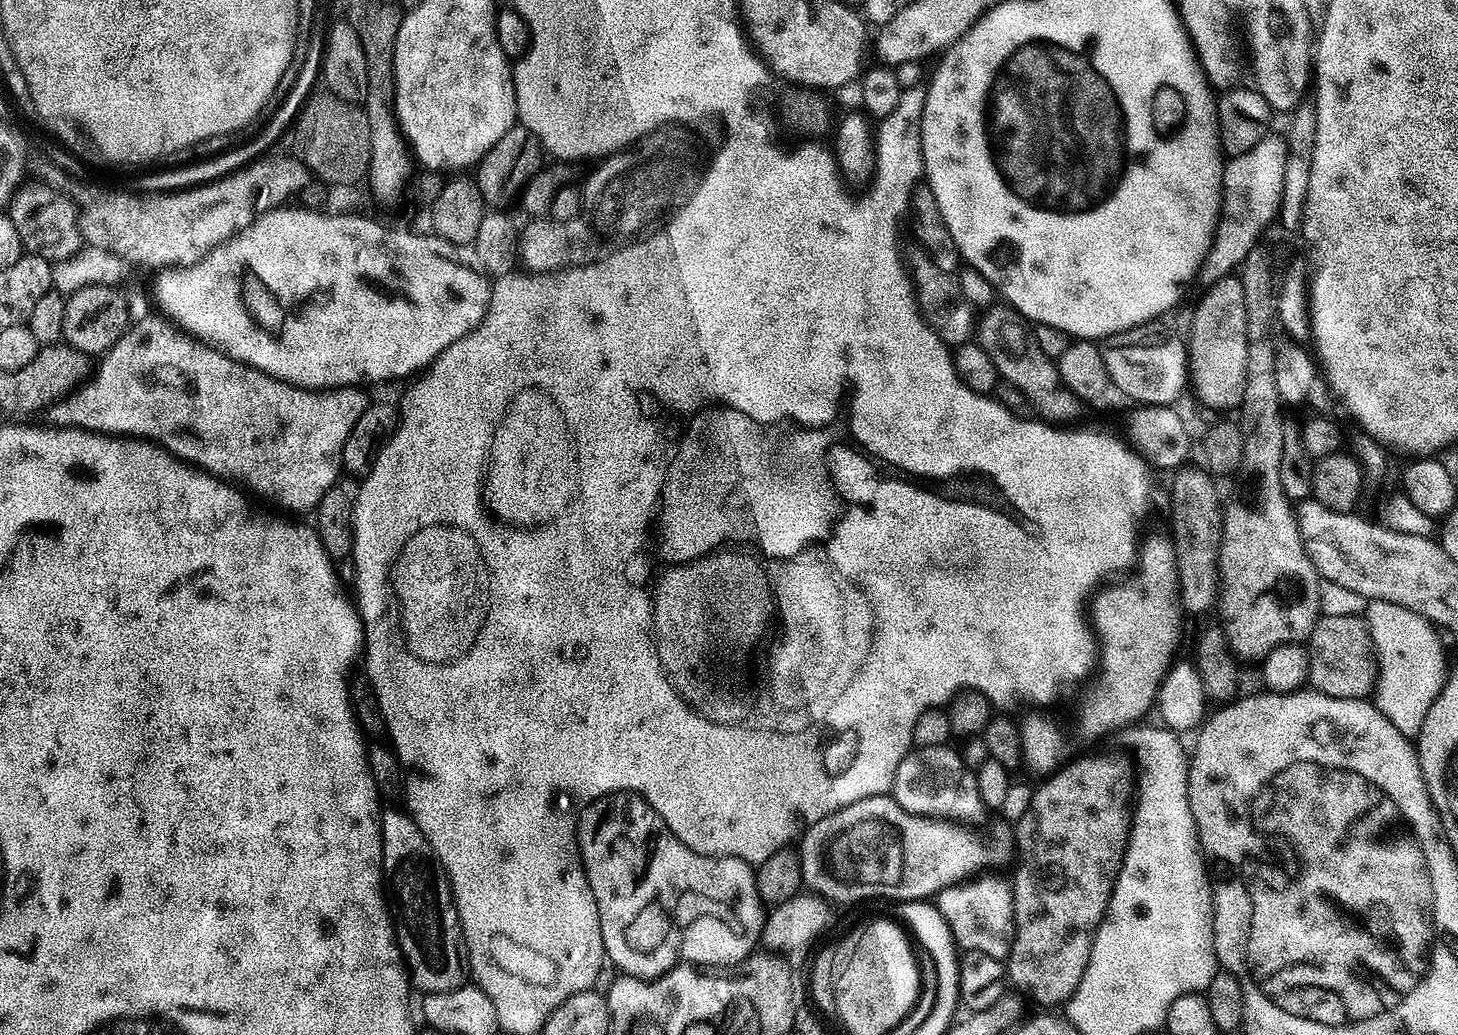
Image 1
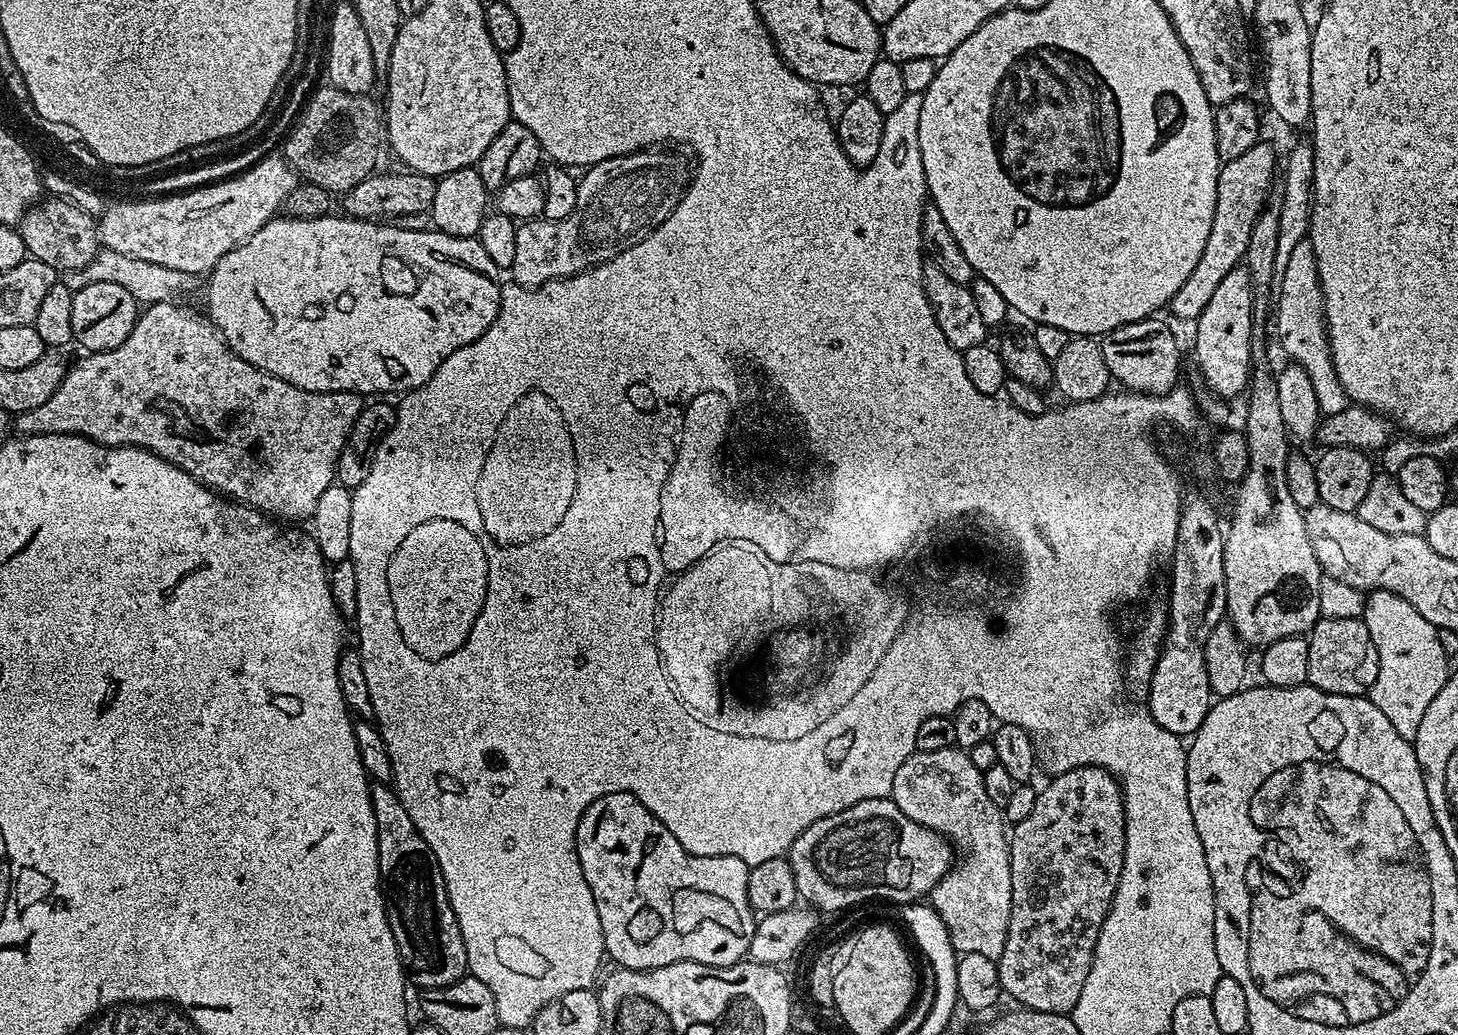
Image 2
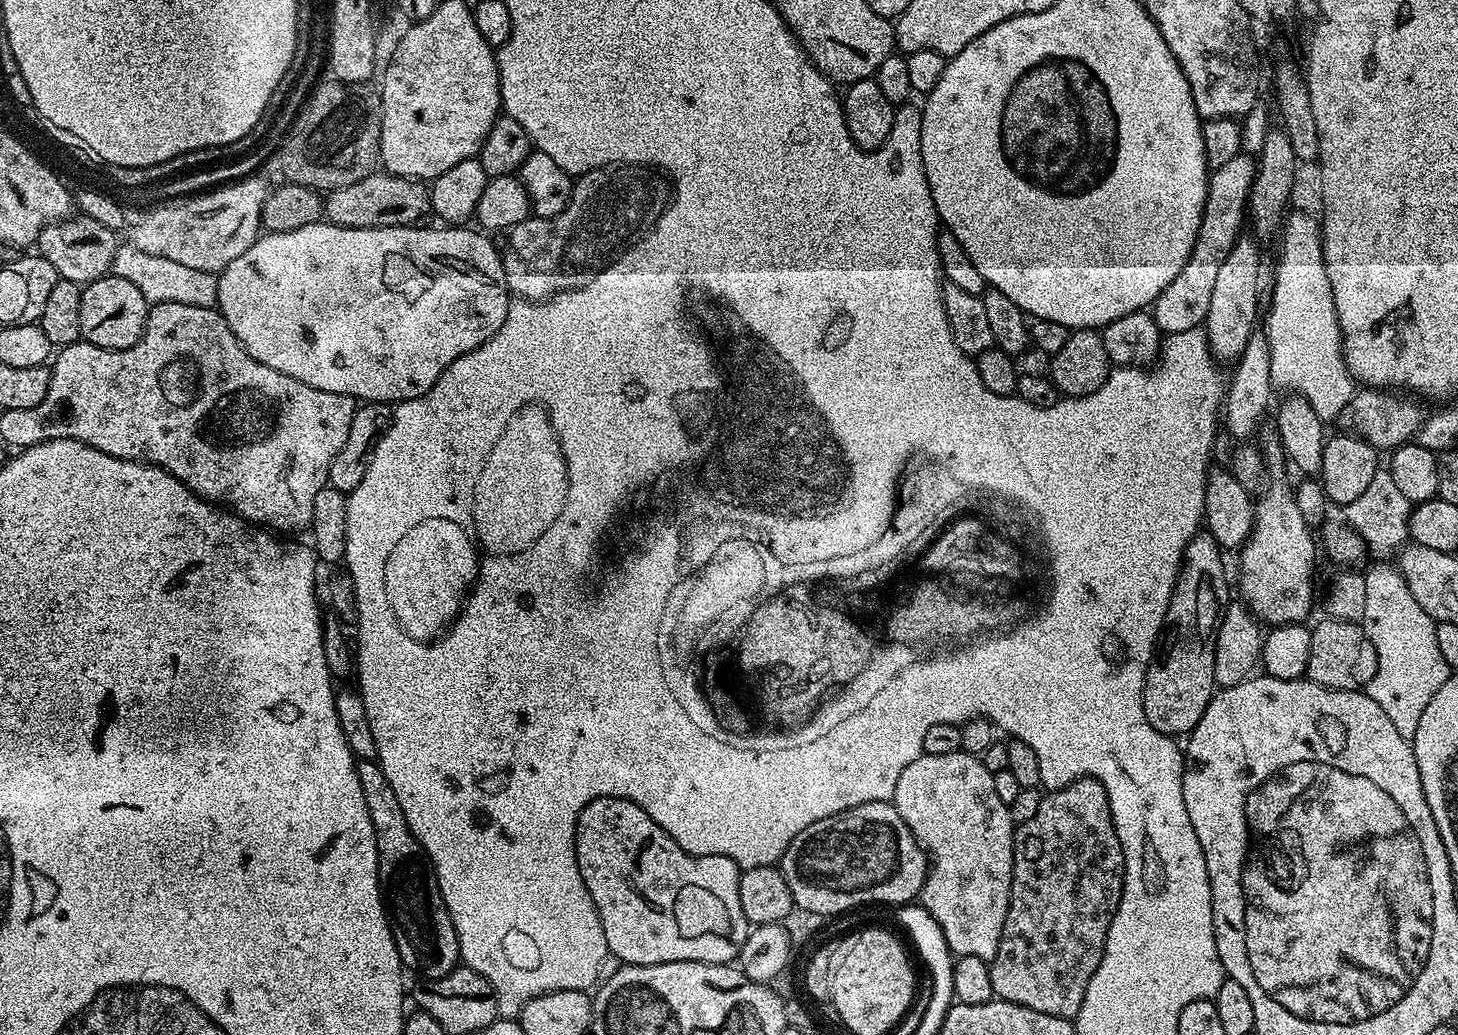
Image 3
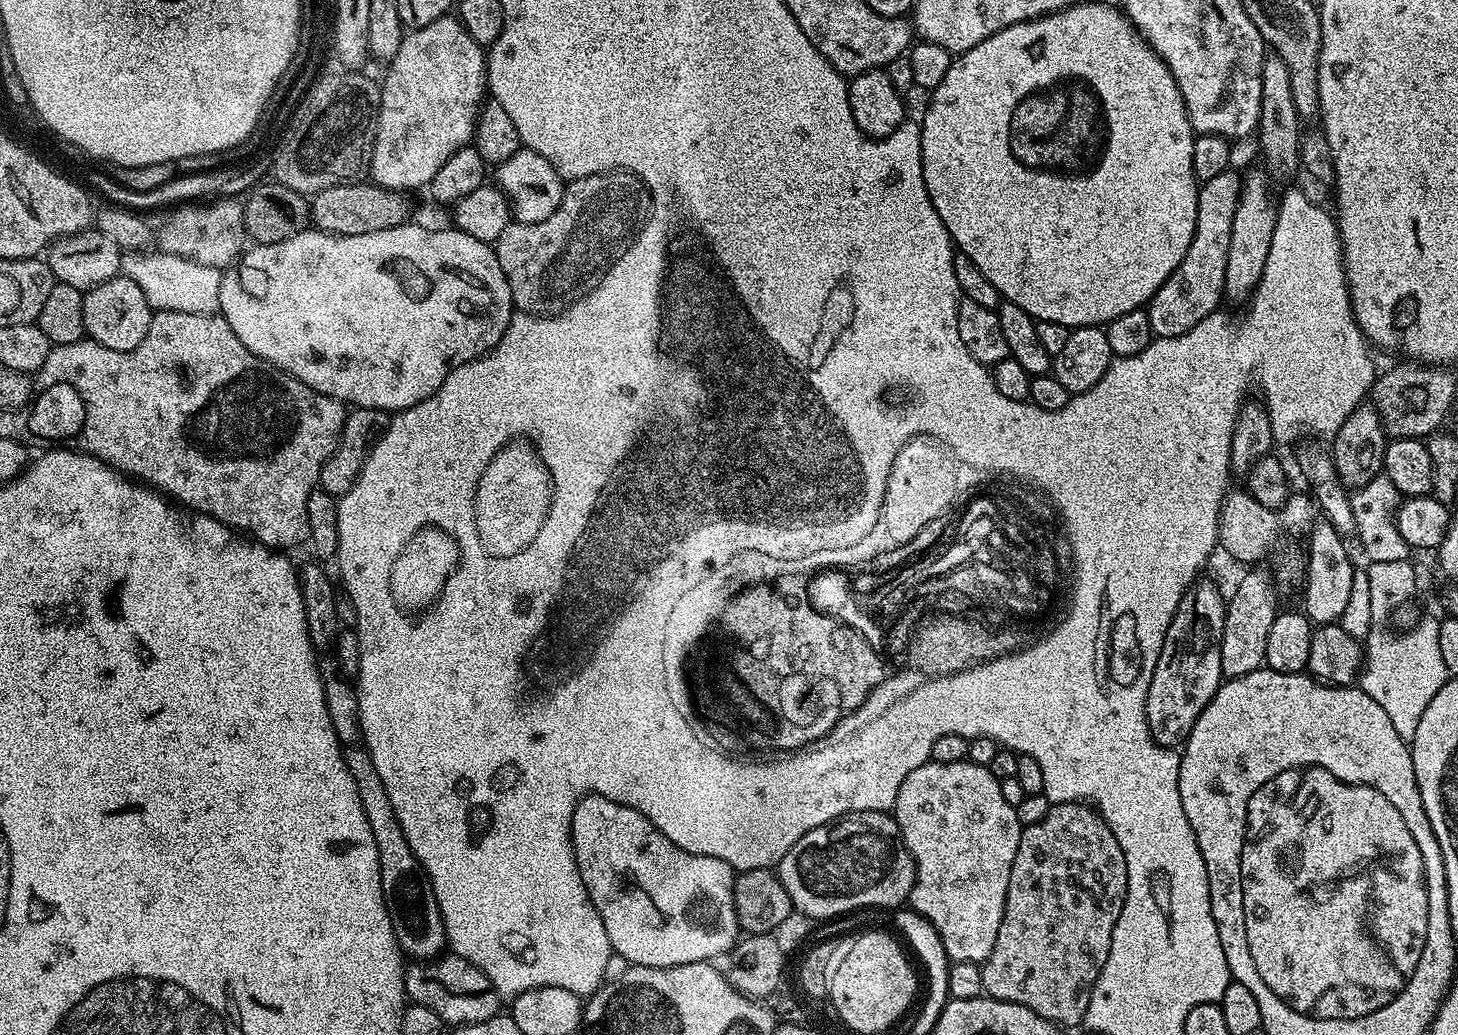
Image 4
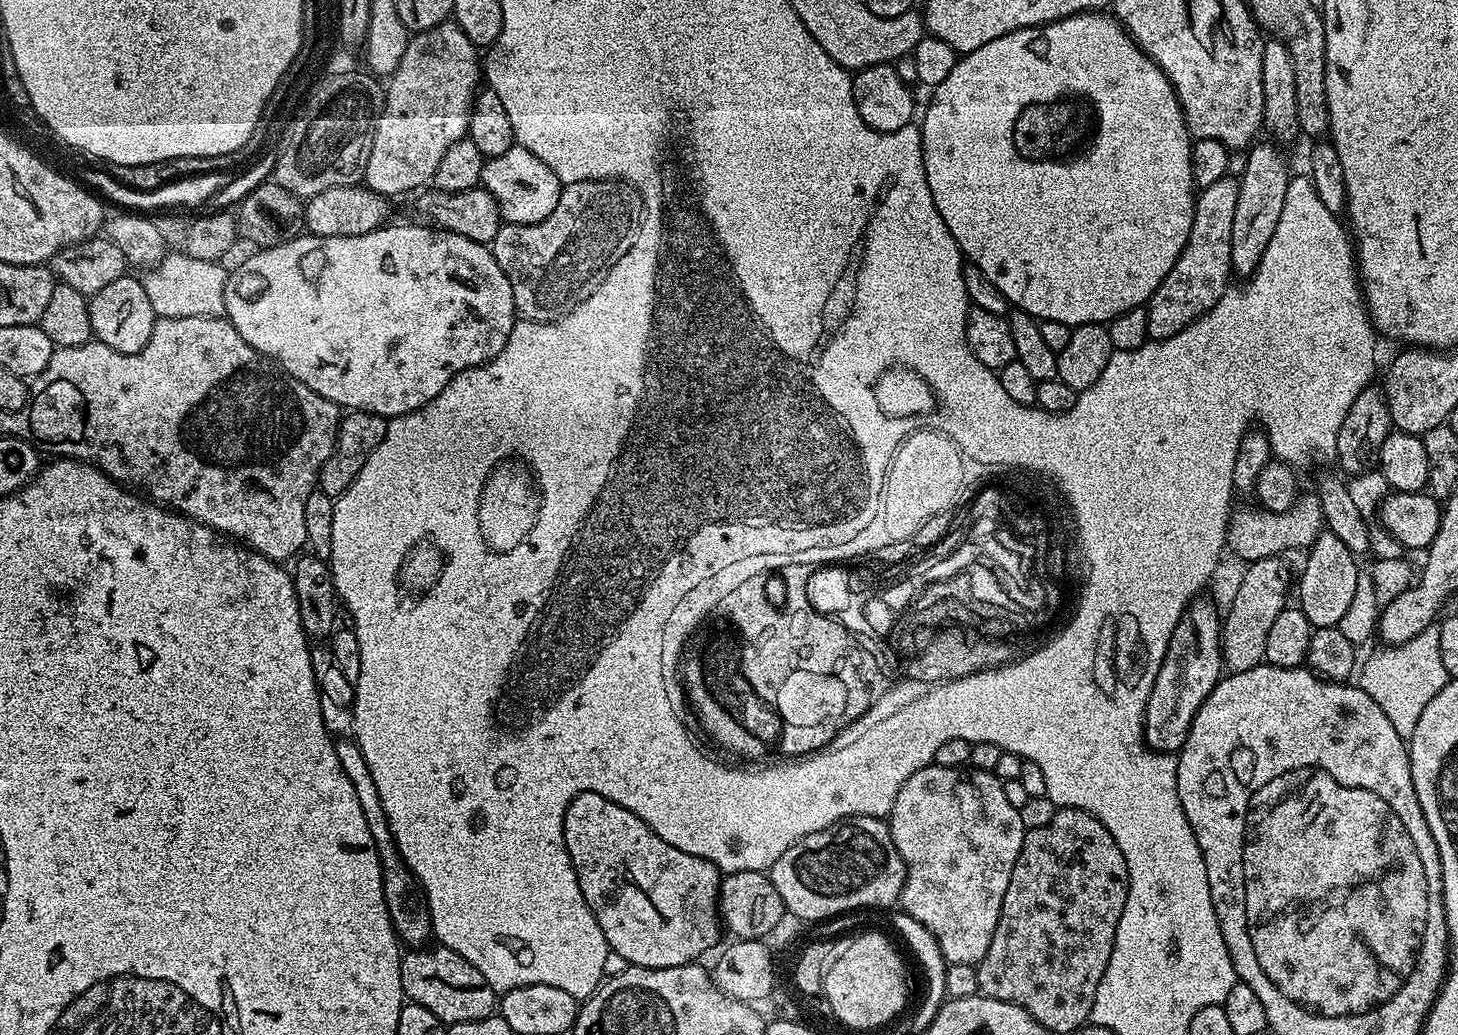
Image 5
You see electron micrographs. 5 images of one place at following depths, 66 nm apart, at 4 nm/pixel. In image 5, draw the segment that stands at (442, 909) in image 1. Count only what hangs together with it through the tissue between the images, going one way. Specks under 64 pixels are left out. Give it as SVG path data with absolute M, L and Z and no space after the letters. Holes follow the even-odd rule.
M352 738L337 739L336 753L338 762L342 762L342 771L346 774L346 778L350 778L350 786L354 786L354 794L358 794L362 814L366 814L366 826L376 843L376 853L380 856L380 865L384 871L386 906L397 937L408 946L427 945L433 939L433 935L432 919L424 897L424 889L421 888L420 881L404 864L400 851L396 849L396 841L392 838L392 831L386 818L386 810L382 808L382 798L378 798L378 786L374 786L374 778L370 778L370 768L366 766L366 758L362 758L362 750Z

